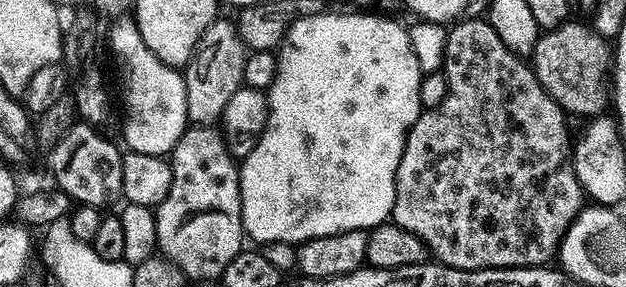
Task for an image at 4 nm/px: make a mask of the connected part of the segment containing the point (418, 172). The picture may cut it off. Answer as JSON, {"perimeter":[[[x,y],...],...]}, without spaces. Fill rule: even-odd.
{"perimeter":[[[485,18],[465,19],[455,22],[449,28],[446,36],[444,59],[450,63],[450,71],[445,75],[448,92],[443,103],[446,107],[441,104],[438,107],[432,107],[431,110],[434,115],[423,110],[421,113],[426,116],[426,119],[419,115],[418,118],[422,120],[422,123],[416,120],[410,126],[414,135],[410,132],[406,134],[406,142],[409,143],[410,147],[404,145],[402,154],[405,155],[406,159],[400,157],[402,175],[396,173],[394,202],[398,205],[398,215],[393,219],[393,222],[400,224],[404,229],[408,229],[408,233],[420,237],[420,241],[426,245],[427,252],[446,267],[455,267],[461,271],[487,271],[489,267],[536,267],[540,263],[539,252],[531,254],[518,251],[518,159],[524,159],[524,157],[528,159],[534,153],[534,147],[530,147],[530,139],[526,139],[526,123],[530,123],[530,119],[522,119],[522,111],[538,111],[538,107],[546,107],[546,103],[551,103],[554,99],[552,96],[546,99],[548,92],[542,95],[545,89],[542,88],[538,91],[542,85],[533,70],[526,63],[525,67],[521,63],[523,60],[519,56],[513,55],[504,45],[504,41],[498,43],[500,37],[494,39],[496,29],[492,29],[490,22],[482,27],[484,22],[487,21]]]}

